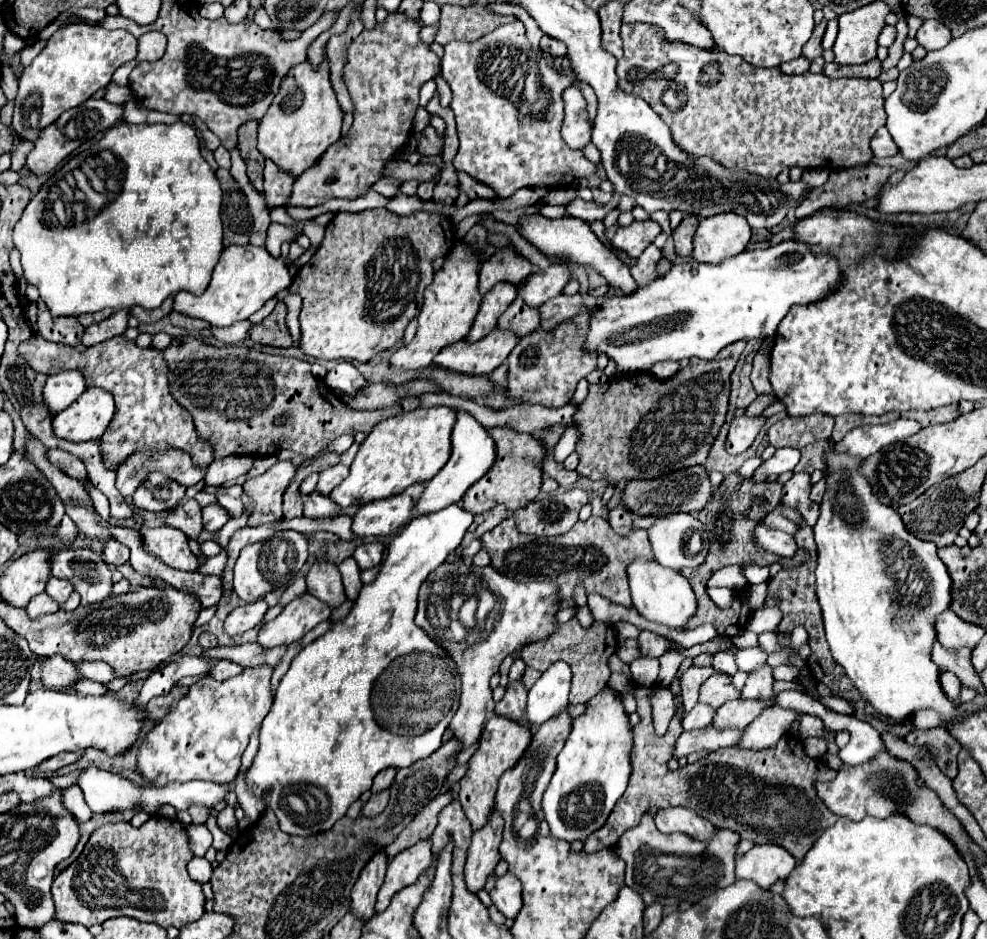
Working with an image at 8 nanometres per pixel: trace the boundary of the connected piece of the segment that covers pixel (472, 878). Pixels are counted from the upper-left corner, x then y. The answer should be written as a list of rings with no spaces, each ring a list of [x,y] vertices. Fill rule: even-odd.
[[[493,812],[489,824],[483,830],[473,832],[471,846],[467,848],[467,862],[465,862],[465,884],[471,888],[473,894],[477,894],[487,878],[493,874],[499,856],[499,844],[503,834],[503,818]]]

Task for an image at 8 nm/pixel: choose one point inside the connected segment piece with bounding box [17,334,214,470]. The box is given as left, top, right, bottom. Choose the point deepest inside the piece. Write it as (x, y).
(147, 417)

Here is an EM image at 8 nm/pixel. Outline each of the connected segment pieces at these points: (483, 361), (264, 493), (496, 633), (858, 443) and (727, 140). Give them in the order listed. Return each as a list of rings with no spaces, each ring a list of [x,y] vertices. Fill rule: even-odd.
[[[497,328],[497,330],[493,330],[489,336],[485,336],[483,340],[479,340],[479,342],[469,344],[469,342],[465,342],[465,340],[459,340],[459,342],[455,342],[453,346],[443,348],[443,350],[433,358],[431,366],[439,366],[439,368],[443,368],[443,370],[459,372],[459,374],[467,374],[467,376],[485,376],[485,374],[491,374],[497,366],[501,366],[501,364],[507,360],[509,352],[517,346],[517,342],[519,342],[519,338],[517,338],[513,332],[509,332],[509,330],[499,330],[499,328]]]
[[[277,462],[263,476],[247,478],[243,482],[243,492],[253,500],[247,526],[259,526],[283,518],[281,498],[287,484],[295,476],[295,470],[297,468],[291,462]]]
[[[491,566],[483,568],[483,580],[487,582],[489,590],[501,600],[501,620],[497,622],[497,626],[491,632],[483,634],[481,642],[477,642],[477,644],[469,644],[465,640],[455,642],[447,632],[439,632],[437,628],[433,628],[433,624],[427,618],[427,610],[417,610],[417,616],[415,616],[417,626],[421,626],[435,642],[439,642],[445,650],[449,650],[451,658],[459,666],[461,704],[459,704],[459,710],[455,712],[449,728],[453,730],[453,738],[463,742],[465,748],[479,740],[483,724],[487,720],[487,714],[489,714],[489,710],[495,708],[495,702],[493,702],[491,690],[489,690],[489,680],[499,670],[499,664],[503,662],[503,658],[531,642],[549,638],[557,630],[555,614],[559,610],[559,586],[555,586],[555,582],[515,582],[507,576],[501,576]]]
[[[897,418],[889,424],[859,426],[851,430],[841,442],[837,442],[837,452],[847,452],[859,458],[867,458],[879,452],[883,446],[909,438],[911,434],[917,434],[919,430],[921,430],[921,424],[907,418]]]
[[[633,22],[633,24],[623,24],[621,26],[621,40],[623,40],[623,58],[619,60],[617,64],[617,76],[619,76],[619,86],[621,90],[629,92],[629,94],[635,94],[639,98],[643,98],[661,118],[663,122],[671,128],[673,132],[673,140],[677,142],[677,146],[681,146],[687,154],[695,154],[695,156],[713,156],[713,158],[719,158],[719,162],[725,166],[725,168],[739,168],[739,170],[749,170],[753,174],[759,174],[763,178],[777,178],[777,174],[783,170],[783,168],[793,168],[793,166],[799,166],[799,168],[851,168],[851,166],[859,166],[859,164],[867,164],[871,162],[873,158],[873,152],[871,152],[871,136],[877,132],[877,128],[885,126],[885,110],[883,110],[883,94],[881,94],[881,82],[879,80],[865,80],[865,78],[839,78],[839,80],[831,80],[823,74],[811,74],[811,72],[805,72],[801,76],[787,76],[781,72],[781,68],[759,68],[759,66],[753,66],[753,64],[747,64],[743,58],[739,56],[729,56],[725,54],[723,50],[699,50],[695,46],[689,46],[689,44],[683,44],[683,42],[667,42],[665,36],[663,36],[663,30],[653,26],[653,24],[643,24],[643,22]],[[667,90],[673,90],[677,96],[681,96],[681,102],[685,108],[667,108],[661,100],[661,96],[667,92]]]

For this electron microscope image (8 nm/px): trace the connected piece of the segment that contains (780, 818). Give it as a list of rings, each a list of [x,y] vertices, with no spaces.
[[[631,682],[629,690],[635,694],[637,714],[641,716],[639,726],[633,728],[633,774],[623,798],[619,798],[619,802],[615,804],[611,818],[607,818],[605,826],[585,840],[587,852],[615,846],[621,834],[637,826],[641,816],[653,806],[691,808],[717,828],[729,828],[741,834],[741,838],[753,840],[755,844],[779,844],[789,850],[795,860],[801,860],[805,852],[815,844],[815,840],[837,822],[839,816],[829,812],[815,792],[815,782],[833,780],[835,770],[831,770],[823,760],[815,758],[813,762],[803,752],[803,742],[799,740],[797,744],[795,736],[783,736],[775,746],[763,750],[747,750],[735,746],[711,752],[695,766],[679,768],[677,772],[667,772],[663,776],[663,760],[655,754],[657,734],[651,718],[649,688]]]

